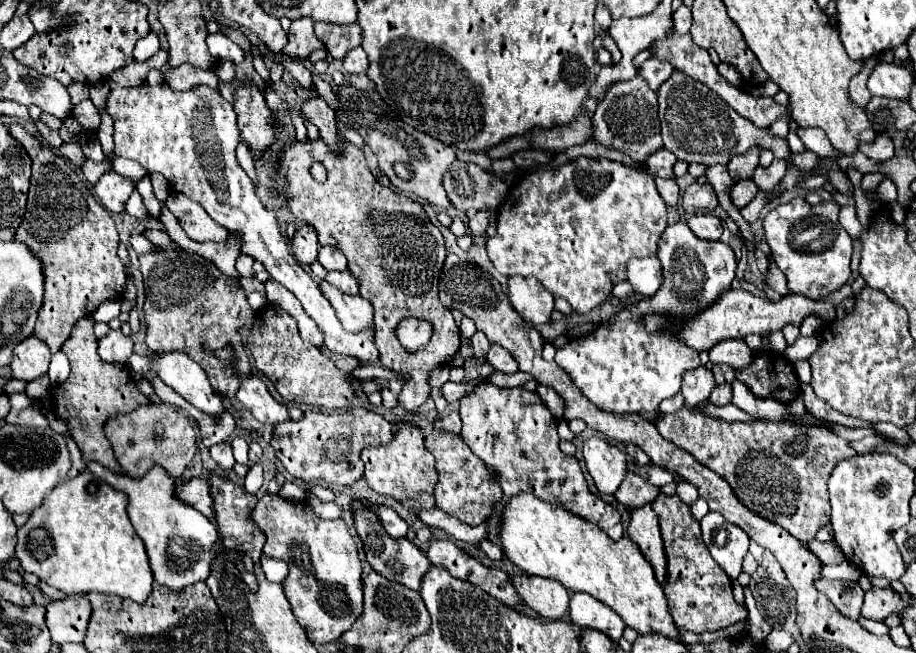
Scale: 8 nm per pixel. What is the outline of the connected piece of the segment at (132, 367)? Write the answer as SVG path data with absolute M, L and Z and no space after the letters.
M171 350L171 352L163 352L163 354L155 354L155 356L141 356L141 354L133 354L127 362L129 366L129 372L135 380L143 380L143 374L145 372L155 372L167 386L171 386L177 394L181 394L189 404L193 404L195 408L203 410L205 414L221 414L223 412L223 398L221 396L215 396L209 380L207 380L207 374L203 372L203 368L199 368L199 364L189 358L185 352L179 352L179 350Z

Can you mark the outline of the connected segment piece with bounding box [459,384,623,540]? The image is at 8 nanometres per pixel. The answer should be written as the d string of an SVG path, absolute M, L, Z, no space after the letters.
M483 384L461 402L459 416L463 422L463 442L487 466L505 496L531 492L545 502L559 502L569 512L591 520L613 540L623 536L623 524L617 508L601 498L593 500L577 458L565 456L559 450L557 420L535 392Z

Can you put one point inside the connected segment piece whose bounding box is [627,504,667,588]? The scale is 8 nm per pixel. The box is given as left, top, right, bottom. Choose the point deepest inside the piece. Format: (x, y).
(644, 530)

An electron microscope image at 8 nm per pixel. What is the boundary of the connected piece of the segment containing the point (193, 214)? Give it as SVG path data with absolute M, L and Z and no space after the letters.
M171 192L167 198L167 208L179 220L185 234L195 242L225 242L227 228L217 224L199 204L179 192Z

